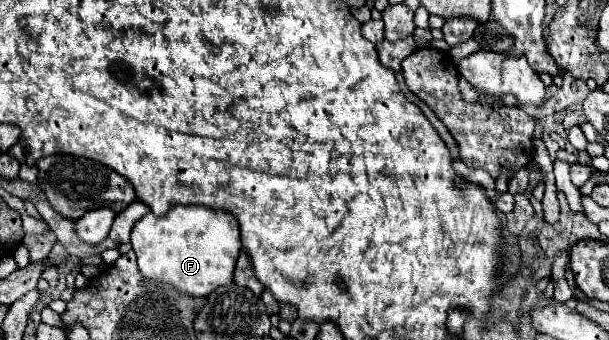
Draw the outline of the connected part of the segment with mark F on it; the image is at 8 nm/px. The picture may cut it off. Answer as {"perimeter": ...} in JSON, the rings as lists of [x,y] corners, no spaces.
{"perimeter":[[[177,205],[165,217],[147,213],[131,233],[139,271],[145,279],[163,281],[191,297],[207,297],[221,285],[231,285],[235,261],[241,251],[239,225],[225,211],[211,211],[199,205]]]}

